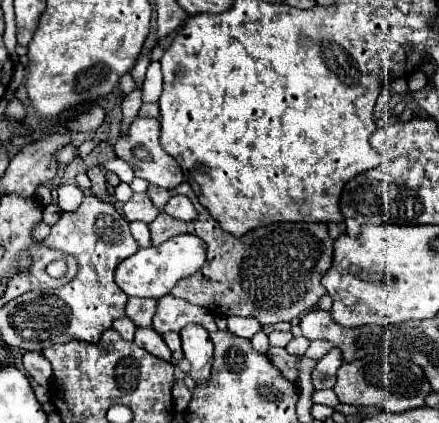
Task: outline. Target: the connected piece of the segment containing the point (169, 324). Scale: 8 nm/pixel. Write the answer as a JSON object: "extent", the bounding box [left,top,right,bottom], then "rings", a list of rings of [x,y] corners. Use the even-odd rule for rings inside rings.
{"extent":[152,295,218,335],"rings":[[[166,295],[166,297],[158,299],[158,311],[154,315],[152,327],[160,335],[170,333],[170,331],[180,331],[188,323],[204,325],[210,333],[218,330],[215,323],[215,315],[210,315],[208,309],[196,307],[196,305],[188,303],[188,301],[182,301],[182,299],[172,297],[172,295]]]}

